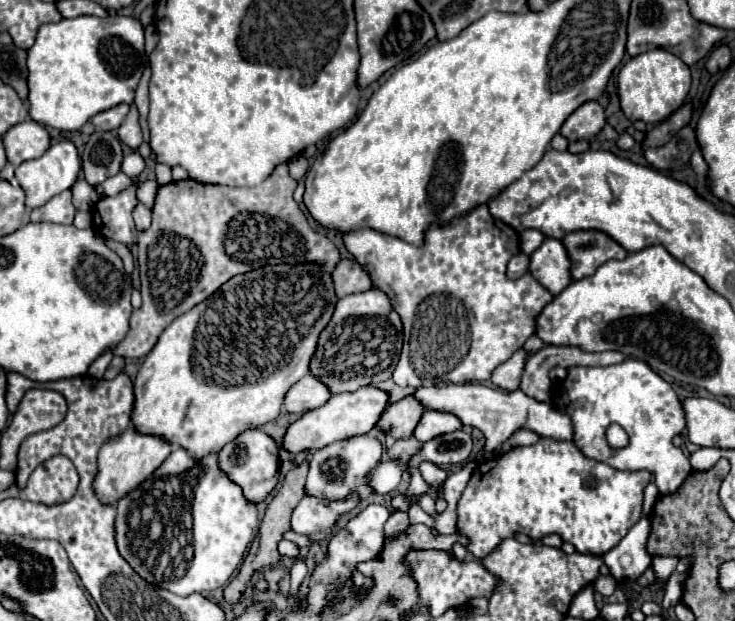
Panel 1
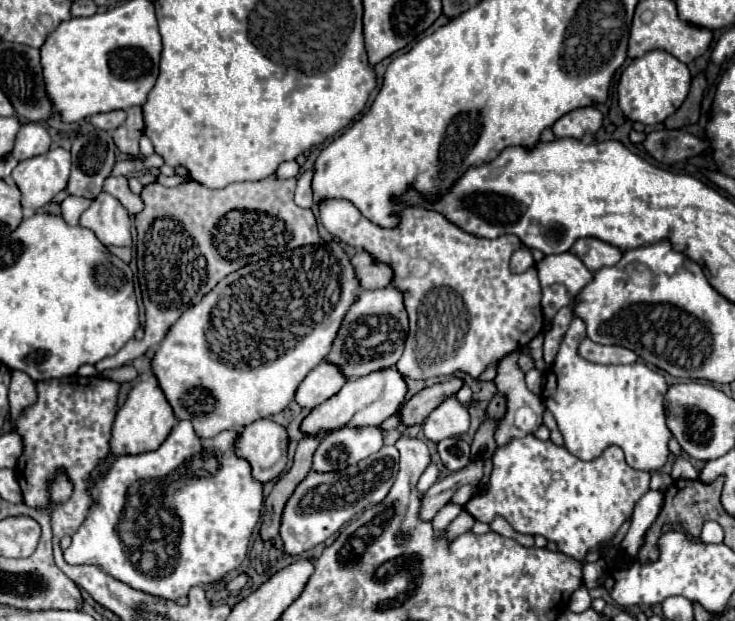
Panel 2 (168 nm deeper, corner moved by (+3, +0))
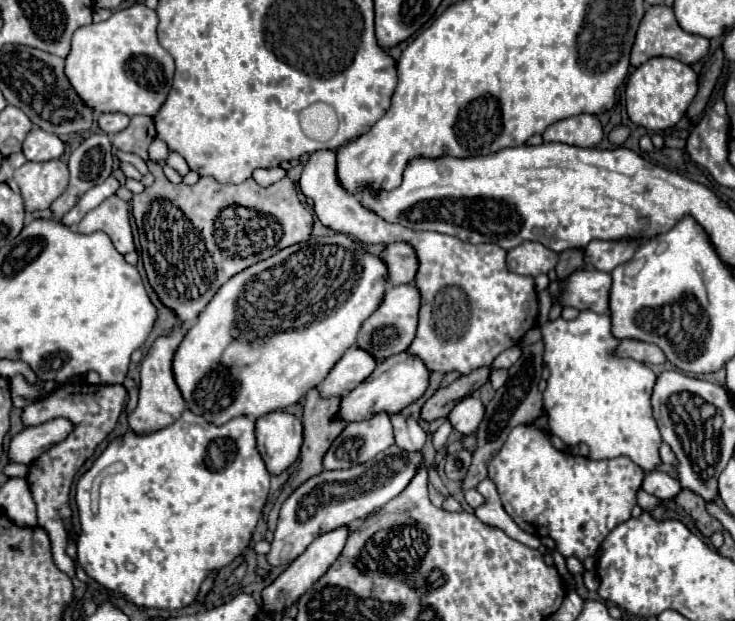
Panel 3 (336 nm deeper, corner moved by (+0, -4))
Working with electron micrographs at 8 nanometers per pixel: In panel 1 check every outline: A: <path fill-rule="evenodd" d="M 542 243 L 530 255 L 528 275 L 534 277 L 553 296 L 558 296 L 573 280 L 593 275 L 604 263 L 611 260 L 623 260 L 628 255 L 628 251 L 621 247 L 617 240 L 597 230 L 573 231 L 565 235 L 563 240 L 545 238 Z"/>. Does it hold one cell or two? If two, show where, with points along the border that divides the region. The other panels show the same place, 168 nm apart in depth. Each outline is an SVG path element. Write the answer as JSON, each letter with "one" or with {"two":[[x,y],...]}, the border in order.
{"A":{"two":[[562,240],[565,252],[568,255],[569,273],[573,279]]}}

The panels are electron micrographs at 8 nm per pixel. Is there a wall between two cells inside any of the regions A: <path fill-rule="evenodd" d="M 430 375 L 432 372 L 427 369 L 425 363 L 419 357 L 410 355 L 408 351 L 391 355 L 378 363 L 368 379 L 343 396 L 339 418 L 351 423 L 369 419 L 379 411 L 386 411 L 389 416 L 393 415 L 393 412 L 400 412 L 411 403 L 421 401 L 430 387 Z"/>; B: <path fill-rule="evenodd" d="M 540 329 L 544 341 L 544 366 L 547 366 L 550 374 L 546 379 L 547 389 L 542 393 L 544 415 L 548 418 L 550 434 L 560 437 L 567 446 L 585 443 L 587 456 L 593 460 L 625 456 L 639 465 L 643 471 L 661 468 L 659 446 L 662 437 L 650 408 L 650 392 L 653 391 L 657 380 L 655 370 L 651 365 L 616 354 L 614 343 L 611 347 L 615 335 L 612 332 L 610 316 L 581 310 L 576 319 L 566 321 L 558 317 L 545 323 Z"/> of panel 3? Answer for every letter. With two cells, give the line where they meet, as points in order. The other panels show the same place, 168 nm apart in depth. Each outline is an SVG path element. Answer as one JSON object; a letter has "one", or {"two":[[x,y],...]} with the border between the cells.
{"A":"one","B":"one"}

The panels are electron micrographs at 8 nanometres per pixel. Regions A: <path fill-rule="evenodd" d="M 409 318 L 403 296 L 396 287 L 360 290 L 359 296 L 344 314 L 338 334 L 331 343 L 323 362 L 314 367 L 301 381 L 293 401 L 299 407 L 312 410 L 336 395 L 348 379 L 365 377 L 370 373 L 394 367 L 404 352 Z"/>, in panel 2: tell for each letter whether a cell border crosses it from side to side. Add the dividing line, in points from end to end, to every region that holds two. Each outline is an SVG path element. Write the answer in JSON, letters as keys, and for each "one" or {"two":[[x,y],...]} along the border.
{"A":{"two":[[322,362],[336,365],[338,370],[347,379]]}}

